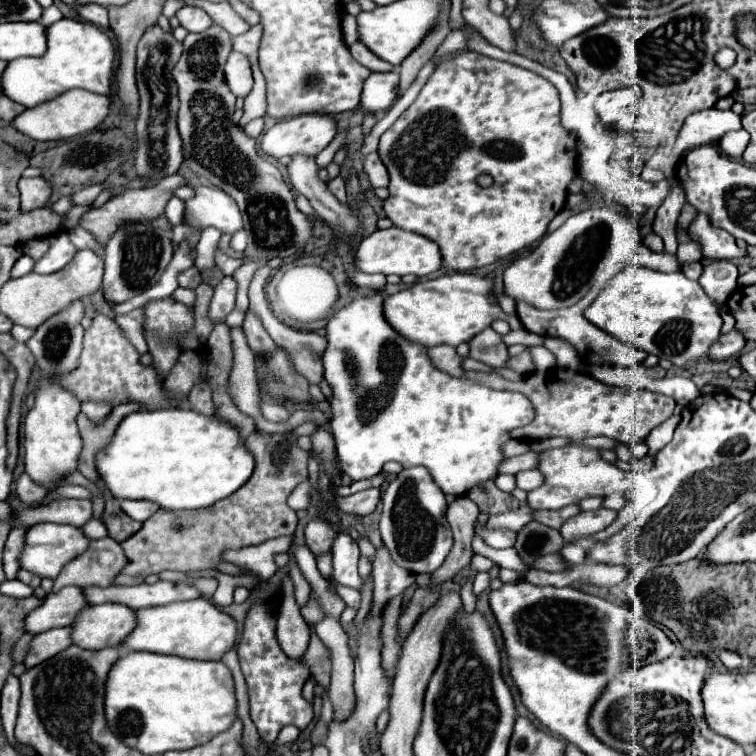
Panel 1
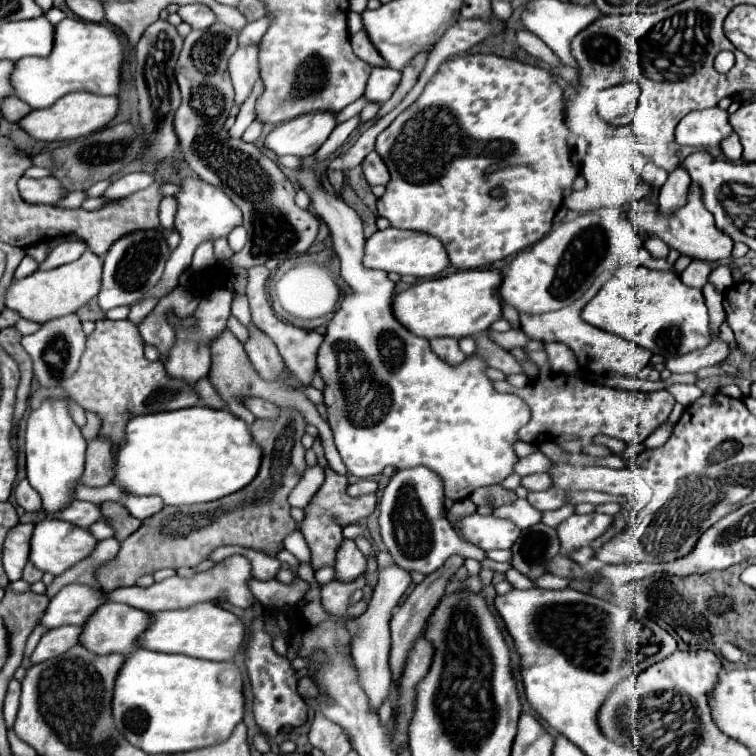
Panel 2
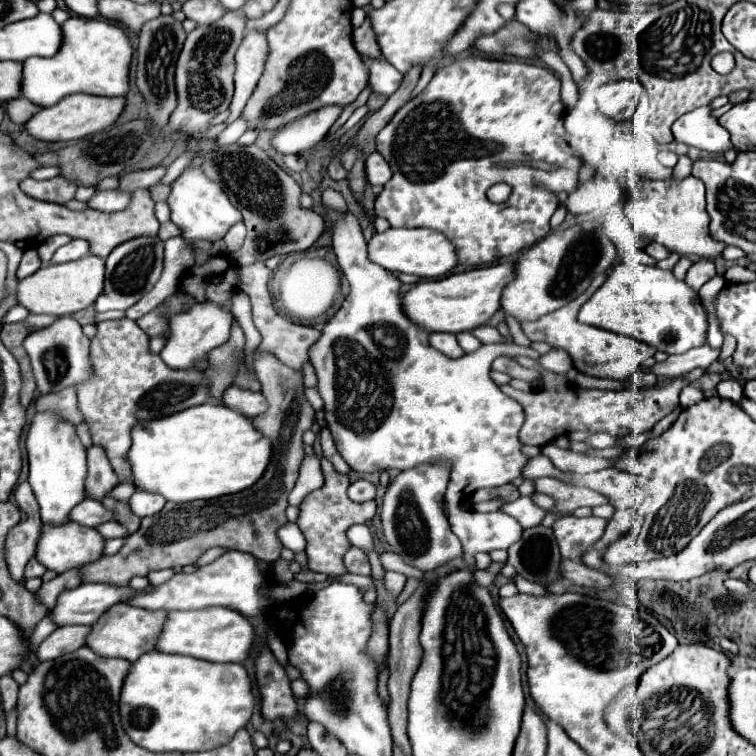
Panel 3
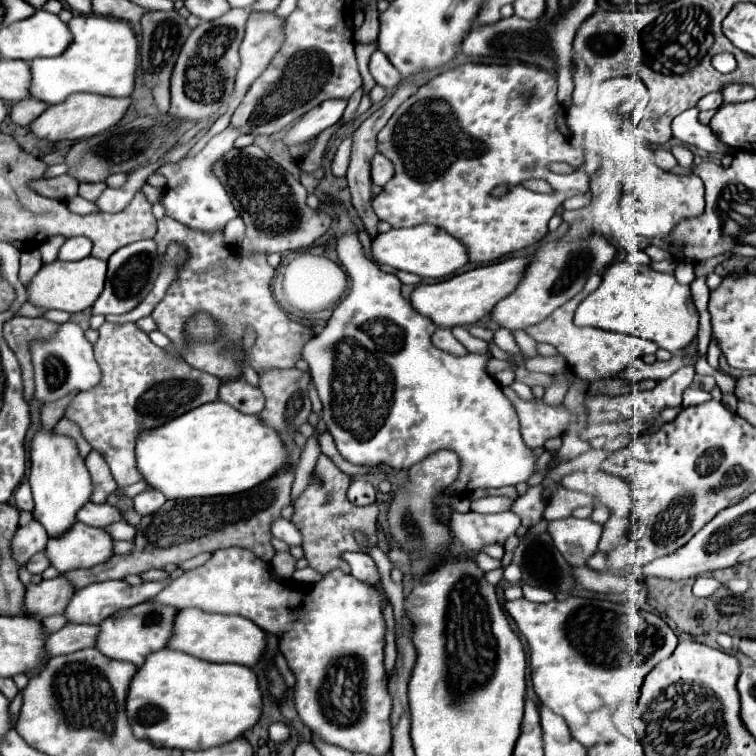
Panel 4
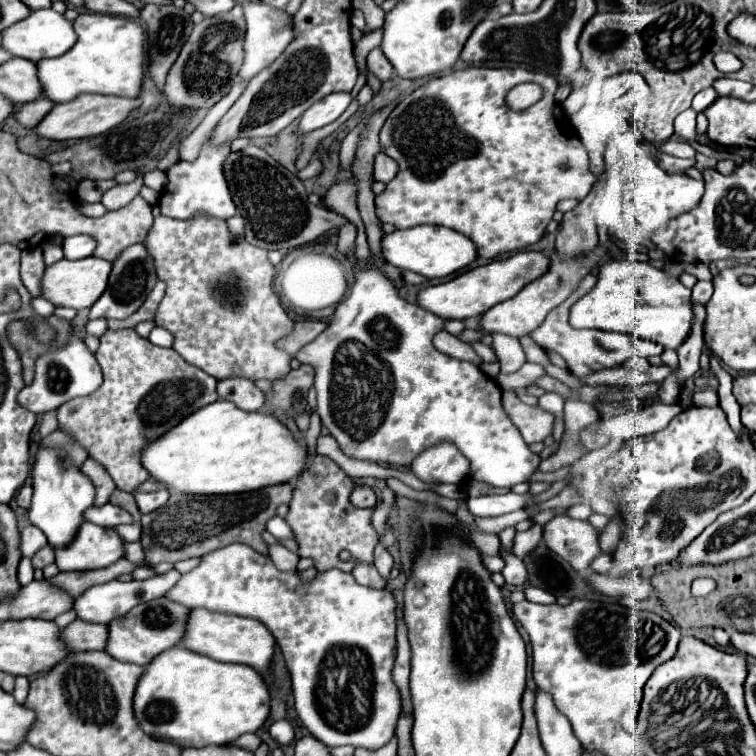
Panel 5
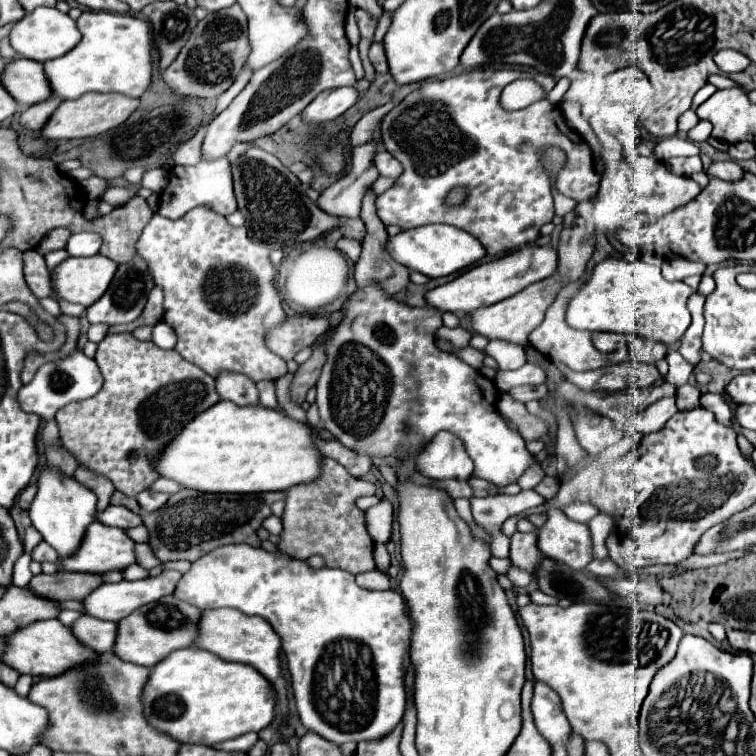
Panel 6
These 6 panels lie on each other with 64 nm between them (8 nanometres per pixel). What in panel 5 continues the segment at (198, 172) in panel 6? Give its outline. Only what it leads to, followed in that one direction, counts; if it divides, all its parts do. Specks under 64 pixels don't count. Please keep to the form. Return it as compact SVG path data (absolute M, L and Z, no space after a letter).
M210 144L202 146L202 152L196 162L178 162L166 170L168 184L164 194L158 200L162 216L170 218L192 218L196 212L210 214L214 218L230 218L236 214L228 182L224 182L224 160L230 154L230 144L214 148Z

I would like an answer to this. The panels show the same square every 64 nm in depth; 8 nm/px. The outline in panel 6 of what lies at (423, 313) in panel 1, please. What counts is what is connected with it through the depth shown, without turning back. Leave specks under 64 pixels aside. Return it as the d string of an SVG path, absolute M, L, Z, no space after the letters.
M528 244L528 246L522 246L522 250L506 254L502 258L498 258L498 260L492 260L492 262L486 262L486 264L470 268L468 272L460 274L456 280L430 290L426 294L426 300L428 300L430 306L434 306L440 312L470 314L470 312L478 310L480 306L496 304L496 302L500 302L504 298L510 298L516 292L524 290L532 282L540 282L540 280L552 276L556 272L556 266L558 266L556 248Z

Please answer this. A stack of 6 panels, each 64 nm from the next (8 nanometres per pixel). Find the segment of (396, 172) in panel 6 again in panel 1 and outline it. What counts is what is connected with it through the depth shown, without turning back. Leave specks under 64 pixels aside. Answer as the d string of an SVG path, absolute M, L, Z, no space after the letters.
M372 152L364 158L364 172L368 174L368 180L374 188L388 186L388 172L386 172L386 166L382 164L378 152Z

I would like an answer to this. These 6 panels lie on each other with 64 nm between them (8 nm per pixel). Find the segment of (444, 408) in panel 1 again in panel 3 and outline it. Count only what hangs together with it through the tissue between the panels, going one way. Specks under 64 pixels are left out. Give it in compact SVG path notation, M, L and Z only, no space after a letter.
M328 210L328 220L334 224L332 248L338 256L338 264L346 280L350 282L350 294L328 324L322 330L322 336L309 349L309 360L317 375L317 389L324 400L326 424L334 436L340 456L356 472L382 472L386 468L408 470L424 462L450 462L452 474L444 501L448 509L448 522L452 532L460 538L464 548L464 560L468 568L474 566L476 552L490 552L496 548L510 548L522 536L522 526L518 520L501 511L478 513L462 510L459 503L468 500L470 492L478 488L494 488L510 484L516 478L522 478L522 470L528 462L528 456L522 454L522 442L518 432L524 424L522 406L500 392L498 384L490 378L490 364L500 354L520 354L534 360L540 354L531 347L516 344L484 344L472 354L464 354L458 360L452 360L428 344L430 332L416 328L408 316L404 316L402 298L400 298L400 280L372 264L366 252L366 240L362 236L358 220L348 214L336 214Z

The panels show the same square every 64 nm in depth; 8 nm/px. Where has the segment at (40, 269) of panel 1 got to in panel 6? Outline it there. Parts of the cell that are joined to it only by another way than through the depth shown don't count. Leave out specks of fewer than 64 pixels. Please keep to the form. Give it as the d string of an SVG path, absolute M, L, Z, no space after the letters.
M76 232L70 236L66 250L70 252L70 256L92 256L98 254L102 246L100 234L96 232Z

